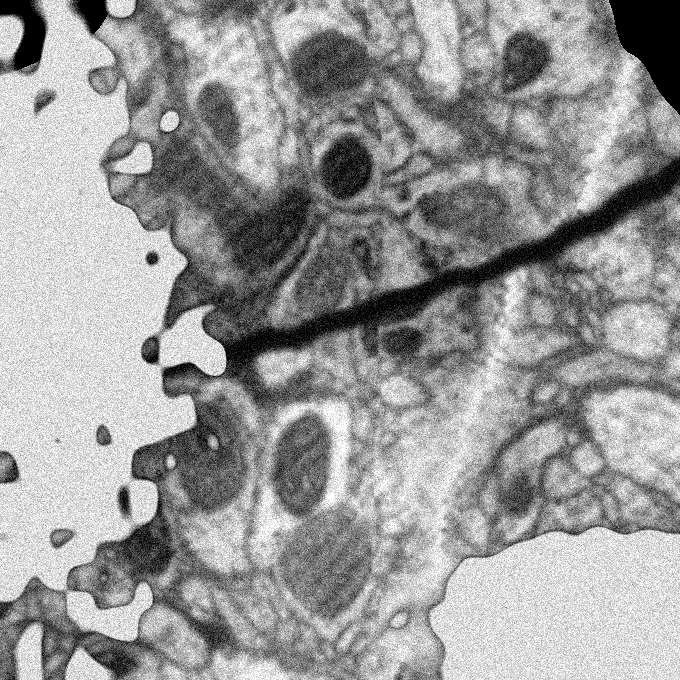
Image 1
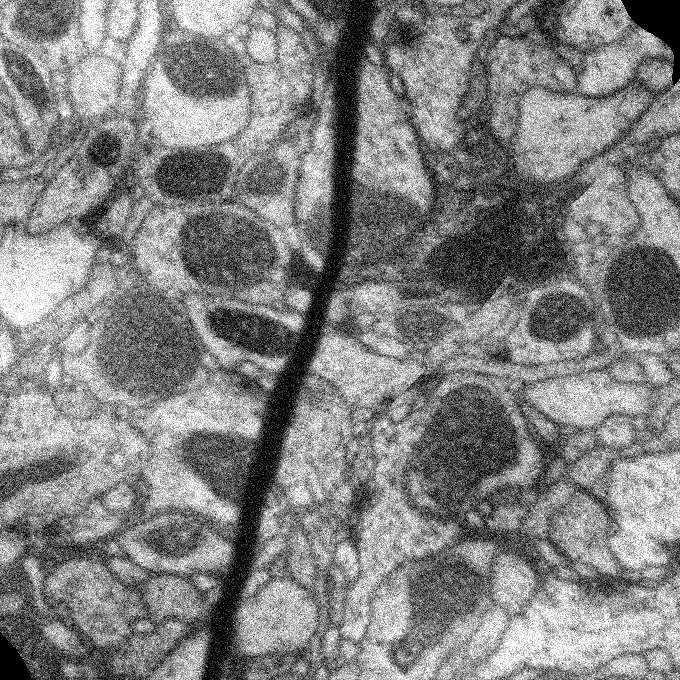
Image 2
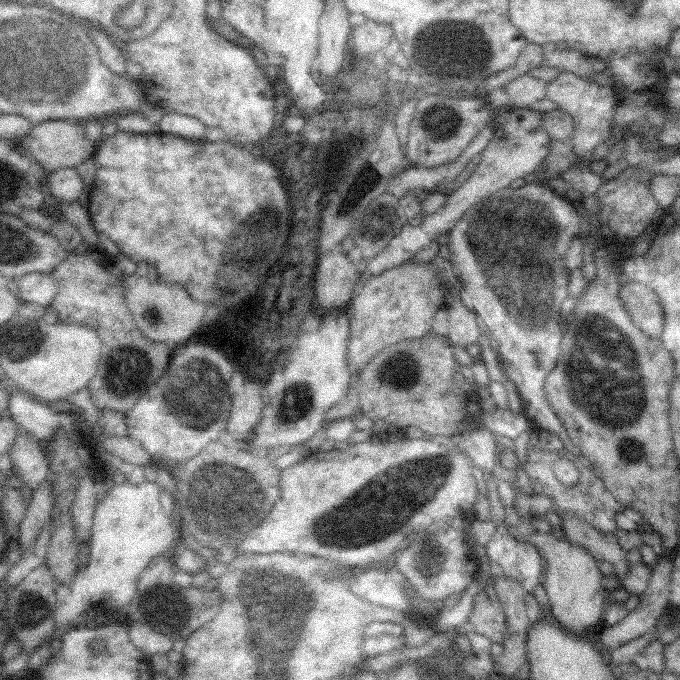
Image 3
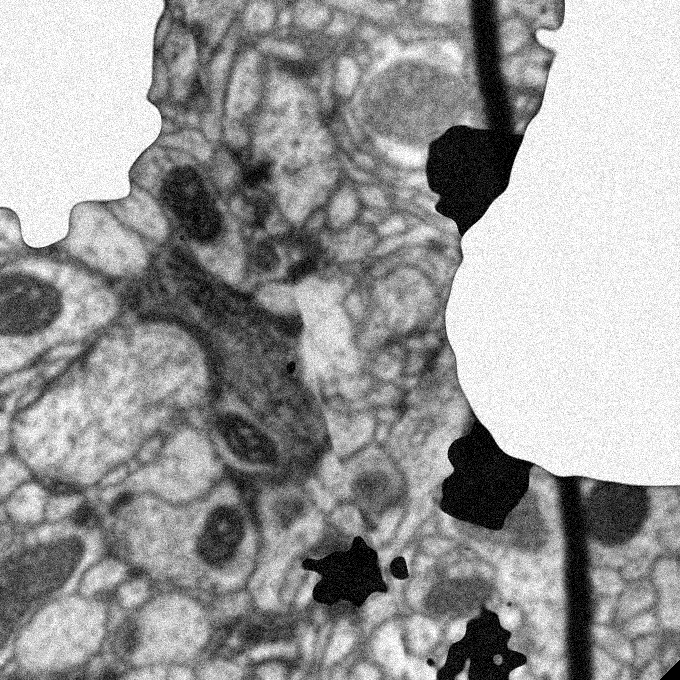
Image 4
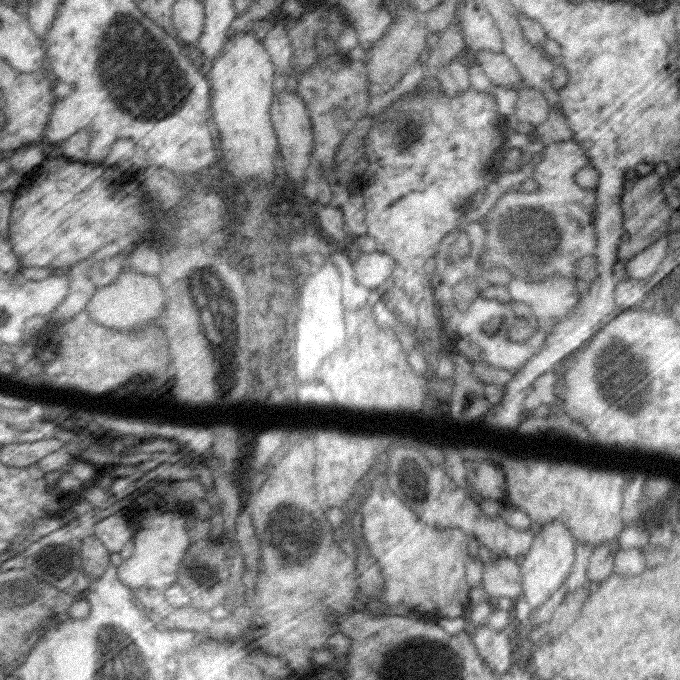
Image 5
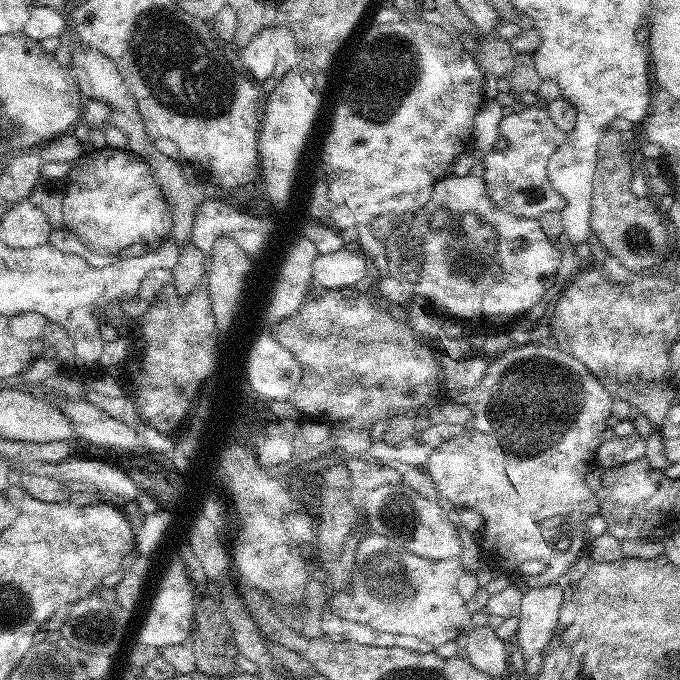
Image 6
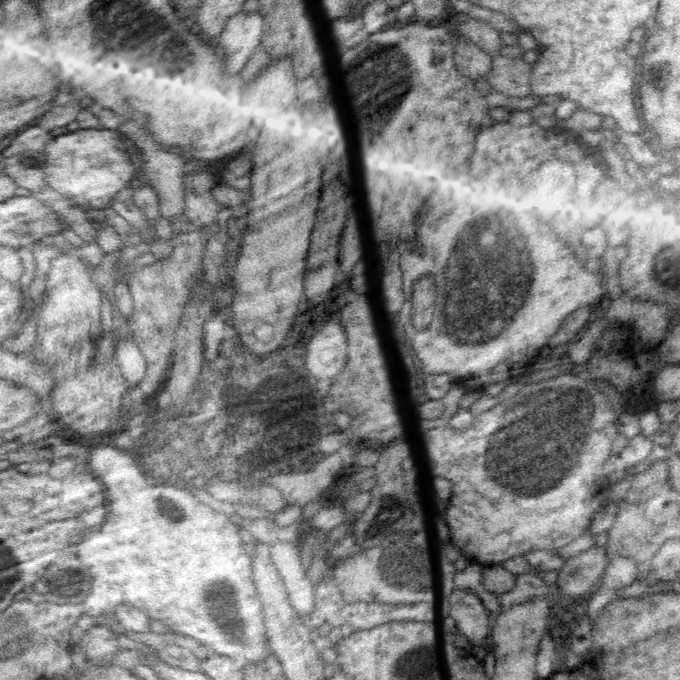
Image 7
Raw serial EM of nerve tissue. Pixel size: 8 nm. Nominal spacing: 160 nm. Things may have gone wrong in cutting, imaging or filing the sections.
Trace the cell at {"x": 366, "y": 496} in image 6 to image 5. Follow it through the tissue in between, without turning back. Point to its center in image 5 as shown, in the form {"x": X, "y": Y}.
{"x": 429, "y": 493}

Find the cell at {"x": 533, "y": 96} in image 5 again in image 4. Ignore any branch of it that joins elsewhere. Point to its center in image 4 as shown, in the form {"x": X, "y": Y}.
{"x": 311, "y": 14}

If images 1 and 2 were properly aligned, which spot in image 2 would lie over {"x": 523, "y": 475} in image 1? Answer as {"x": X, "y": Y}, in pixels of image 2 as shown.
{"x": 168, "y": 544}

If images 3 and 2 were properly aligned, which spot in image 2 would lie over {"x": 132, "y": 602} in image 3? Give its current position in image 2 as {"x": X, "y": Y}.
{"x": 20, "y": 322}

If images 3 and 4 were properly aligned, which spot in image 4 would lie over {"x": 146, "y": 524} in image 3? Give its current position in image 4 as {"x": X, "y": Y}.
{"x": 371, "y": 611}

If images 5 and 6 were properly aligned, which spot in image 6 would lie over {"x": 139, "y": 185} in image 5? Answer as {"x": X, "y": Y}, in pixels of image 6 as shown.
{"x": 195, "y": 187}

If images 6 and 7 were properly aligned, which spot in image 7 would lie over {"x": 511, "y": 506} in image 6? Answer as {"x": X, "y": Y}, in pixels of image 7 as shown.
{"x": 497, "y": 500}

